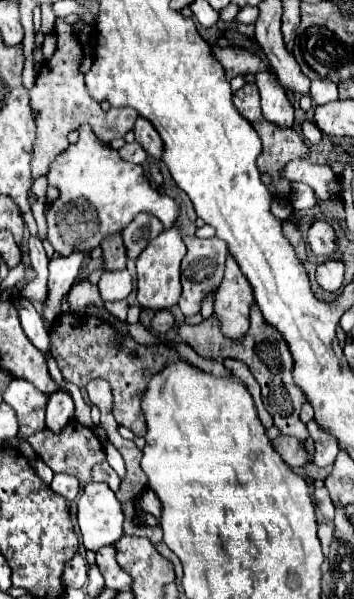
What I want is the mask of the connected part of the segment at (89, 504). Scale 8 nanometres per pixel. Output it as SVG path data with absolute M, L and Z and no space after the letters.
M89 482L77 500L77 522L83 546L97 552L123 536L123 512L107 484Z

